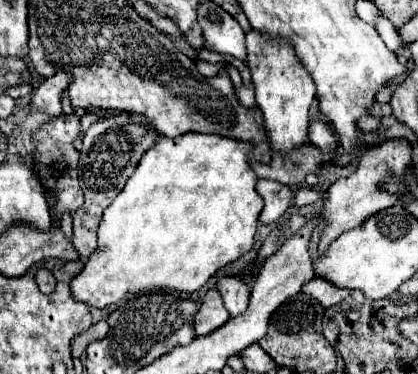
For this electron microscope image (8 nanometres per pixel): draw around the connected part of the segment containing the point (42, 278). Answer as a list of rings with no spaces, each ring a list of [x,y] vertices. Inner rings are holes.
[[[40,267],[40,269],[36,271],[36,281],[38,281],[42,293],[50,293],[50,291],[56,287],[56,279],[54,279],[52,271],[46,269],[46,267]]]

